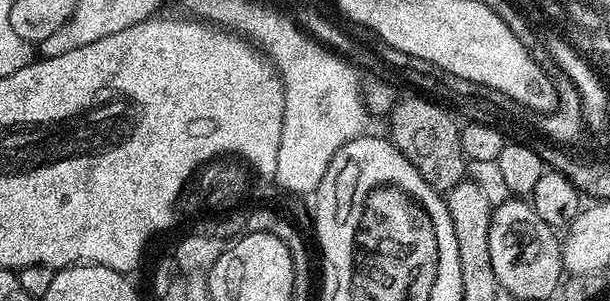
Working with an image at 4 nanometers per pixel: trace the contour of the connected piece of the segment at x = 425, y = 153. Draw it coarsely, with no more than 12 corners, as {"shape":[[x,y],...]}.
{"shape":[[401,98],[387,138],[426,185],[465,182],[460,127],[428,99]]}

